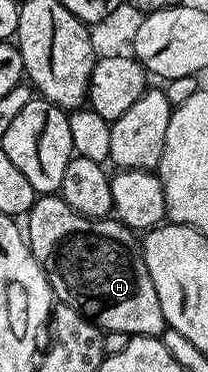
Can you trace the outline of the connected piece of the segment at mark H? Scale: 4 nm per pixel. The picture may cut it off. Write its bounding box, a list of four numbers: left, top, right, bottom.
[27,193,167,337]

